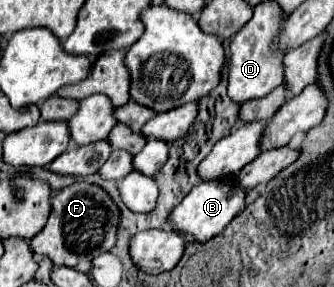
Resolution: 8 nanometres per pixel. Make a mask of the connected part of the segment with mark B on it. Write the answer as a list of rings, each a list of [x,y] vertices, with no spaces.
[[[229,179],[205,181],[205,183],[195,185],[189,191],[189,195],[171,211],[171,215],[167,217],[167,223],[175,233],[183,237],[189,235],[193,241],[205,243],[211,237],[219,235],[243,207],[245,207],[245,191],[237,189],[237,185],[233,185]]]

